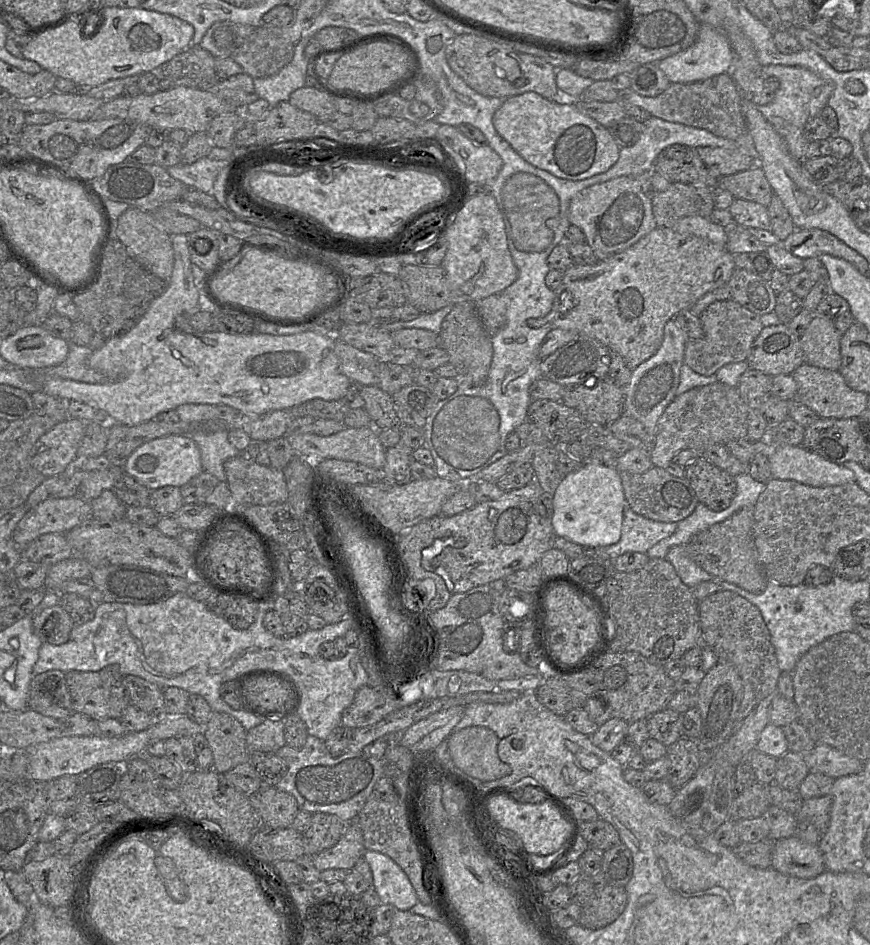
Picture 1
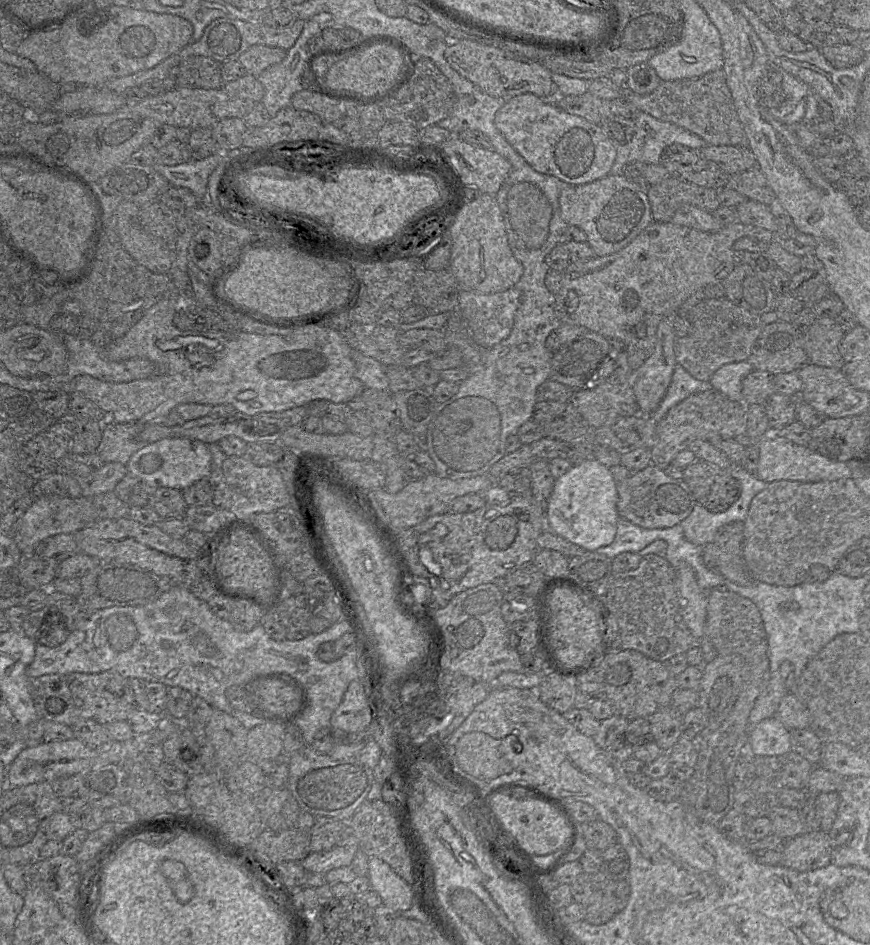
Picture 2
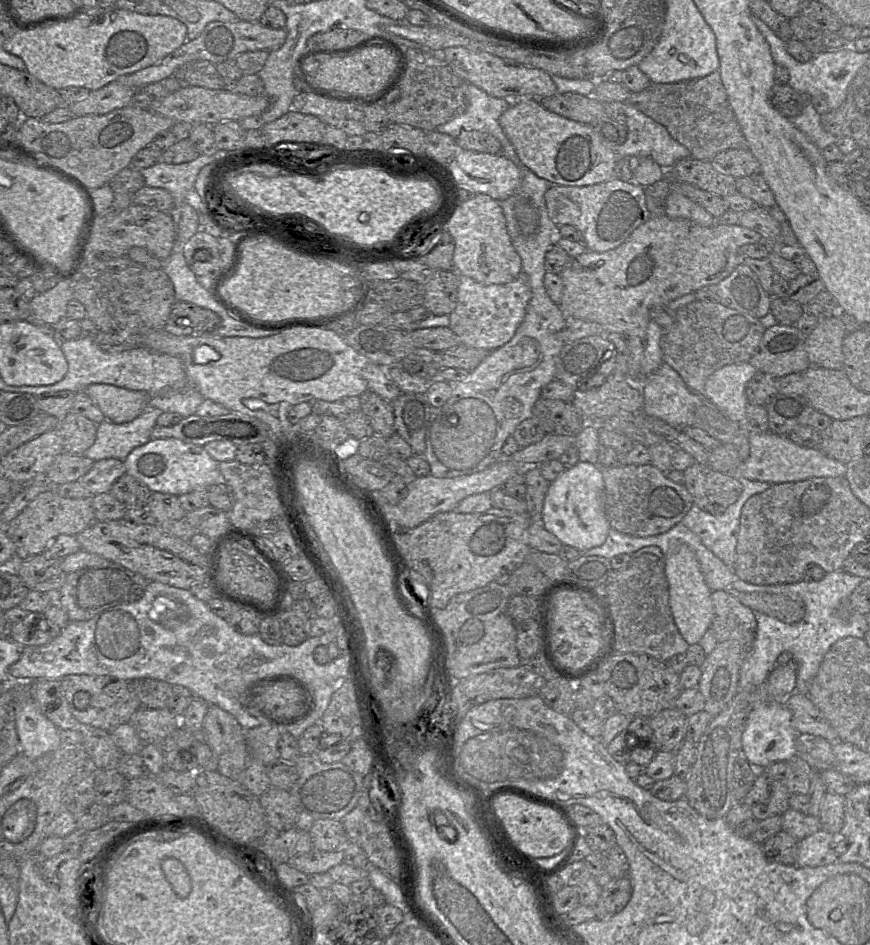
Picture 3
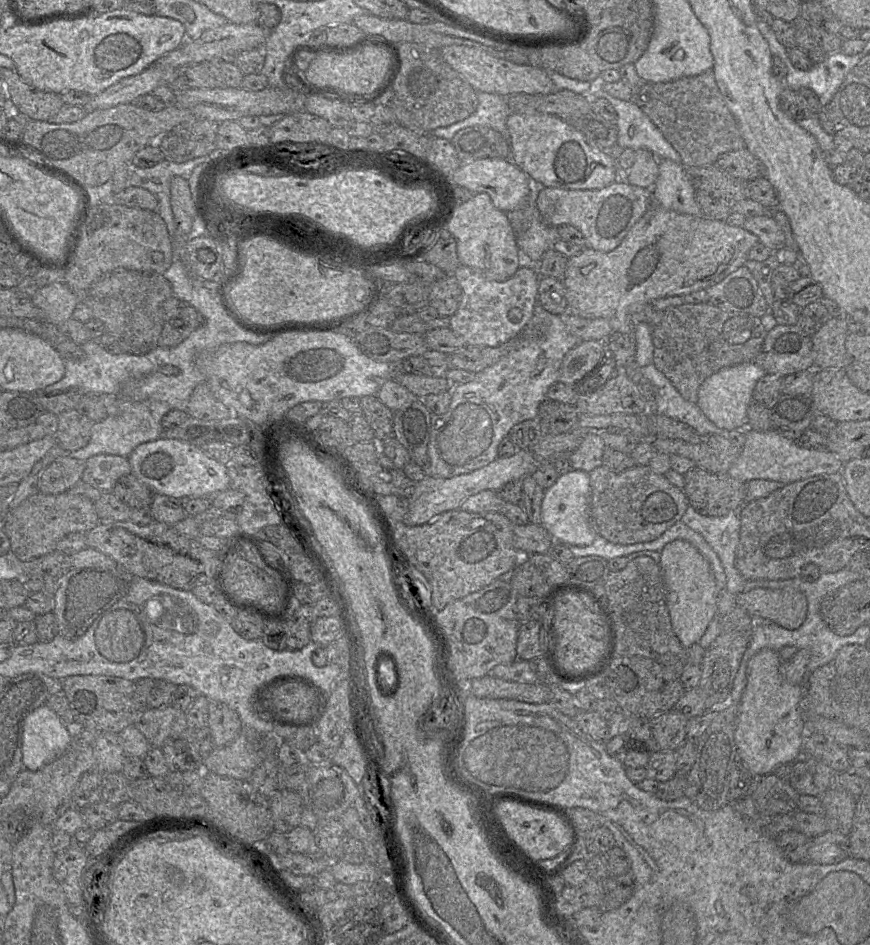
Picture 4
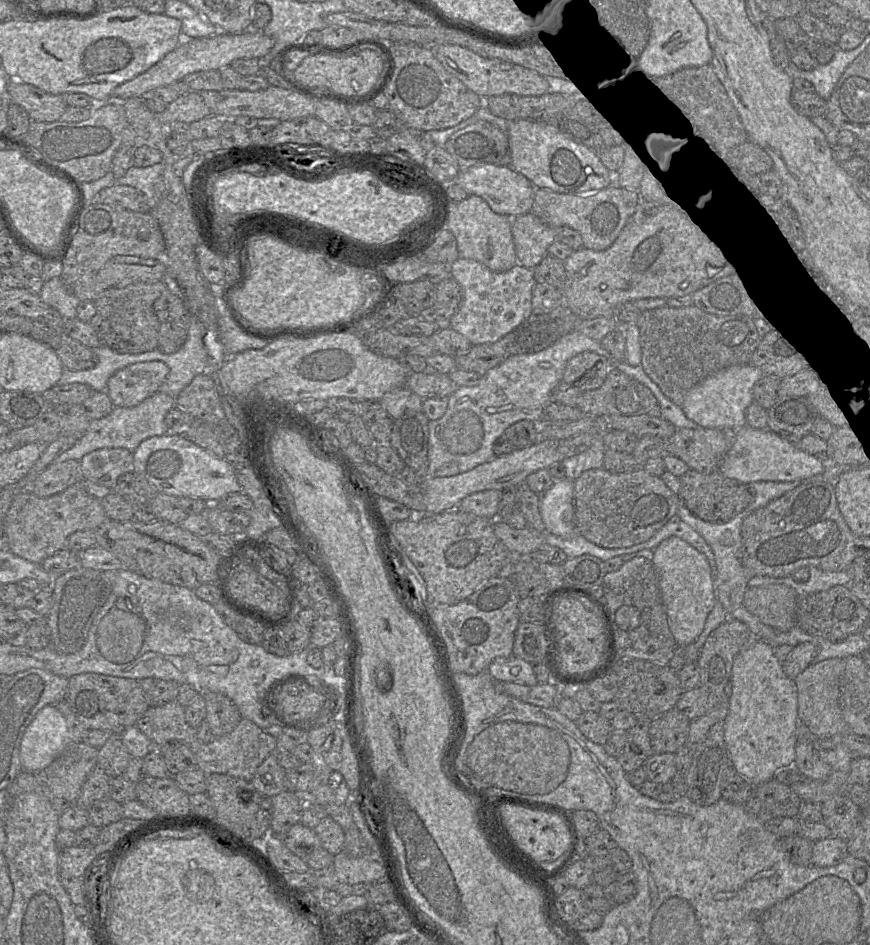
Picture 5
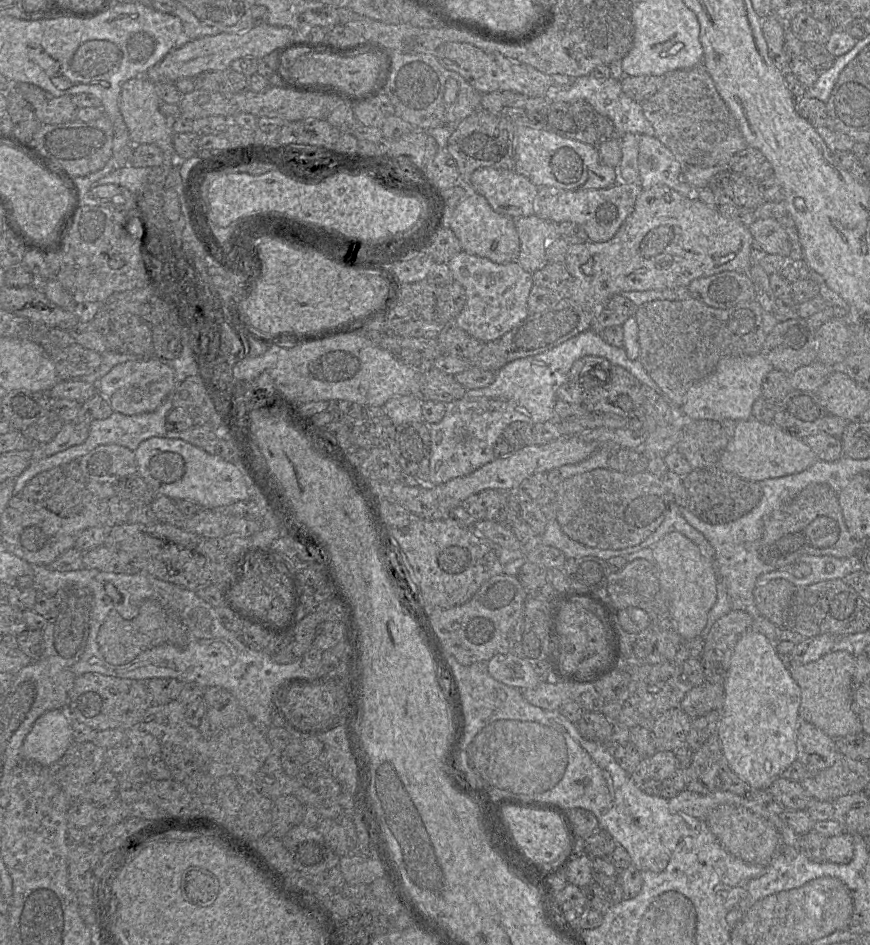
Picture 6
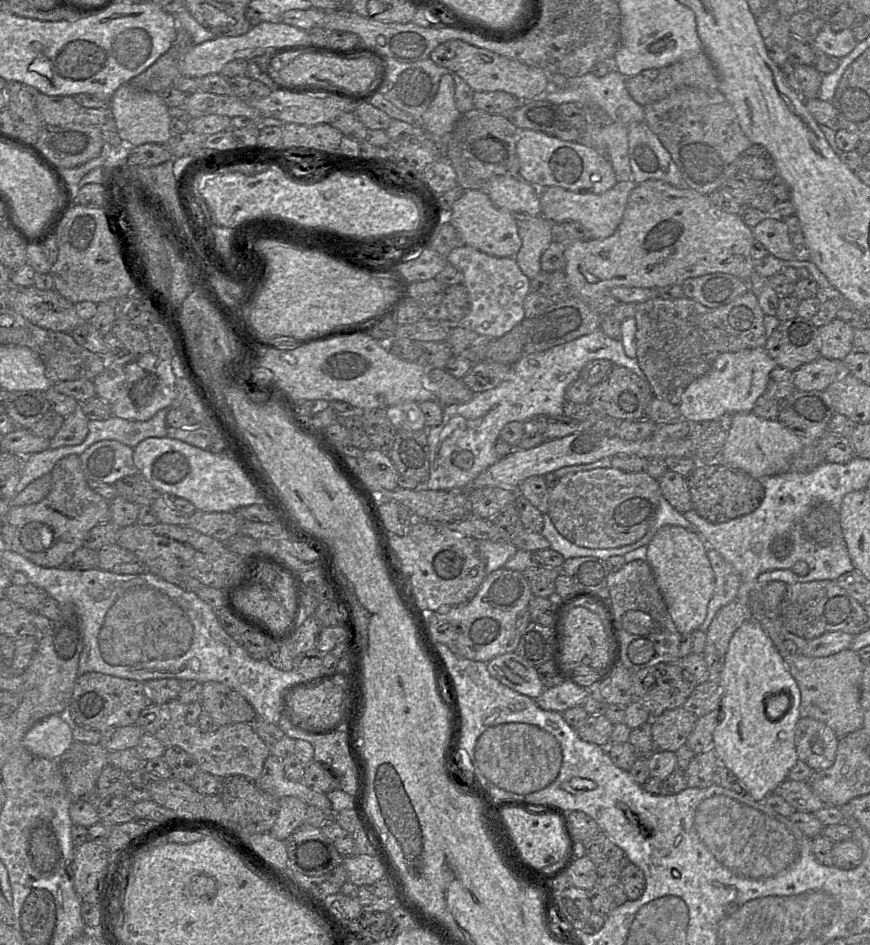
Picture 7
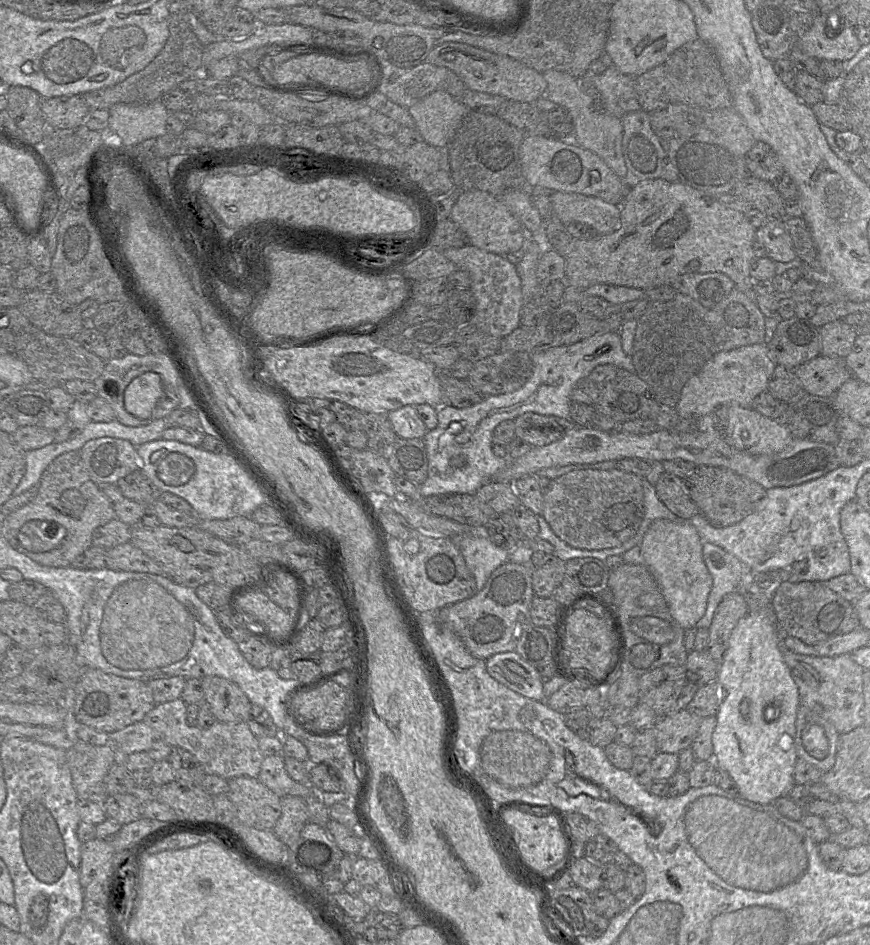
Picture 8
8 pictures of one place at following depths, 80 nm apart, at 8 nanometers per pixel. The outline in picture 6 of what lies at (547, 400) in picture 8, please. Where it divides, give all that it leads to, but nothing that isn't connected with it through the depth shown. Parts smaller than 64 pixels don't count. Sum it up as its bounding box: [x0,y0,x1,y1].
[425,329,670,485]

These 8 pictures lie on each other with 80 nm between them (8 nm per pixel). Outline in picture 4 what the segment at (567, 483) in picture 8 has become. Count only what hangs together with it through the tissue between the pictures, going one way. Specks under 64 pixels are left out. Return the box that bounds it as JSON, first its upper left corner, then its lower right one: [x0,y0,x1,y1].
[589,465,689,544]

